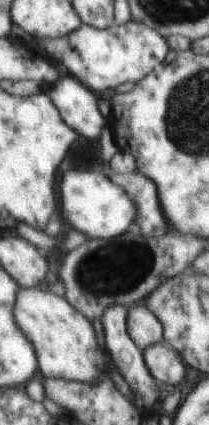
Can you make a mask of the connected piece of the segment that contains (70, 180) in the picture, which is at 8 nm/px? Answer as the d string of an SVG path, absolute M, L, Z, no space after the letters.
M105 114L103 130L100 134L101 154L105 161L101 168L96 170L67 170L65 171L60 181L58 182L58 200L61 204L61 218L65 220L65 223L81 232L83 236L87 236L88 239L109 240L118 237L123 234L129 228L129 225L135 221L136 204L130 198L130 196L122 189L122 187L113 184L107 177L106 172L109 171L107 160L111 160L114 154L118 151L118 147L113 139L113 132L111 132L110 122L108 115Z

